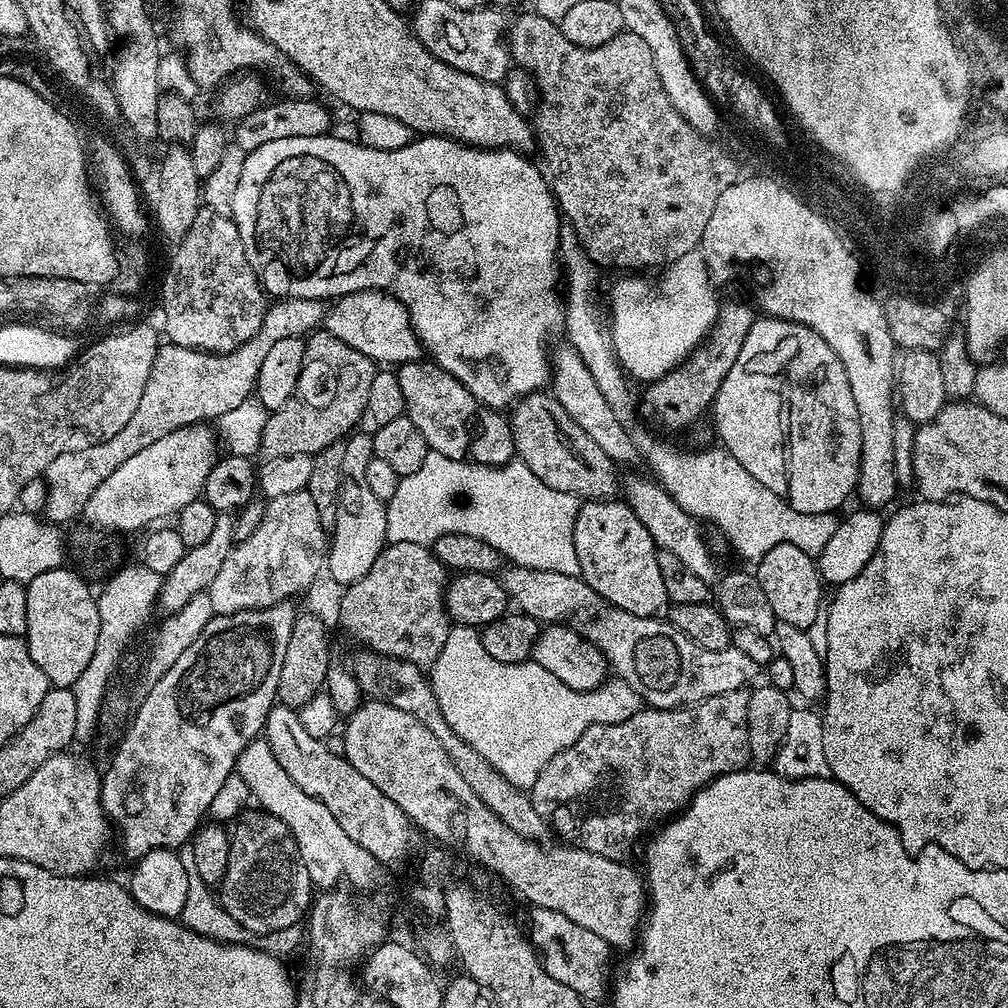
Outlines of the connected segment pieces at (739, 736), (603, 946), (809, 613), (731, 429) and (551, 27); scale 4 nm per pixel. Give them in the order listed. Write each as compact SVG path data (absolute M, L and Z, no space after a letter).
M739 688L730 694L718 694L714 698L704 700L700 704L694 704L687 708L653 710L651 707L644 706L641 707L638 714L634 714L634 718L626 718L626 722L618 722L617 724L595 724L594 726L590 726L582 734L582 738L578 738L578 742L574 742L566 750L554 754L554 758L550 758L550 762L546 762L546 766L538 774L534 786L530 789L530 797L534 809L537 810L538 814L547 822L551 831L555 833L556 836L558 834L564 839L561 841L563 841L565 845L585 848L594 854L602 854L611 860L620 860L621 858L627 857L624 855L635 846L636 839L638 839L643 832L649 831L648 833L651 833L653 829L657 827L656 820L664 822L683 812L684 809L691 804L693 796L712 780L717 780L718 777L725 776L731 772L745 771L745 769L749 767L752 755L750 754L748 723L746 722L746 710L750 706L748 693L748 688Z
M532 908L532 932L530 939L536 949L546 974L558 978L564 986L570 986L585 1001L605 999L604 975L608 972L608 963L614 955L613 949L594 930L586 930L578 926L578 922L570 922L566 914L558 914L558 910Z
M783 544L774 546L774 550L766 550L764 557L755 565L754 575L762 590L766 592L767 601L770 602L777 621L790 622L790 626L807 630L822 611L822 579L817 561L809 553L798 550L798 546Z
M753 319L730 374L722 378L711 416L722 447L734 454L766 490L774 490L794 510L806 514L836 512L844 499L855 493L862 450L858 406L854 406L844 364L814 330L792 320Z
M528 10L525 16L520 16L516 21L511 21L510 27L506 32L506 39L508 41L508 53L512 55L513 65L517 69L523 70L528 73L532 78L533 84L536 86L536 90L539 99L544 99L544 105L540 108L540 128L538 124L538 152L544 155L542 159L542 168L546 173L546 179L548 187L551 188L553 196L556 197L556 207L560 209L563 219L567 223L571 224L574 234L578 238L578 242L586 250L586 254L590 254L590 258L595 264L601 269L604 268L656 268L655 270L663 269L669 264L678 262L678 258L682 258L682 254L690 254L690 250L699 248L700 239L702 234L706 230L706 222L710 222L710 213L714 211L714 206L718 203L718 197L722 194L722 190L726 190L726 186L732 184L732 172L736 172L736 168L732 168L731 154L729 149L722 143L715 144L715 139L702 135L698 130L694 130L694 126L690 126L690 122L686 122L682 118L682 114L678 114L678 110L674 110L674 106L670 102L670 98L666 98L666 90L662 90L662 82L658 82L658 70L654 70L654 58L650 58L650 46L646 46L646 42L642 42L642 38L638 38L638 34L634 34L630 31L622 31L617 34L614 38L610 38L610 42L606 42L602 46L597 48L583 48L582 46L574 46L574 42L570 42L570 38L566 38L566 34L562 34L559 23L547 21L546 18L542 18L534 10Z

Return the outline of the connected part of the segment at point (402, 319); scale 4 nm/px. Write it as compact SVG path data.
M387 291L351 292L349 296L341 296L327 309L322 328L380 366L401 366L419 361L422 356L406 306Z

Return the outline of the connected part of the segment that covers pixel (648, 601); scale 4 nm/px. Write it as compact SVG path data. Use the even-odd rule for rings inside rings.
M623 499L589 500L581 503L576 509L574 522L574 550L578 554L580 576L596 592L605 605L621 608L630 614L659 617L669 611L670 605L666 594L666 585L658 570L658 551L642 522L635 517L634 510Z

